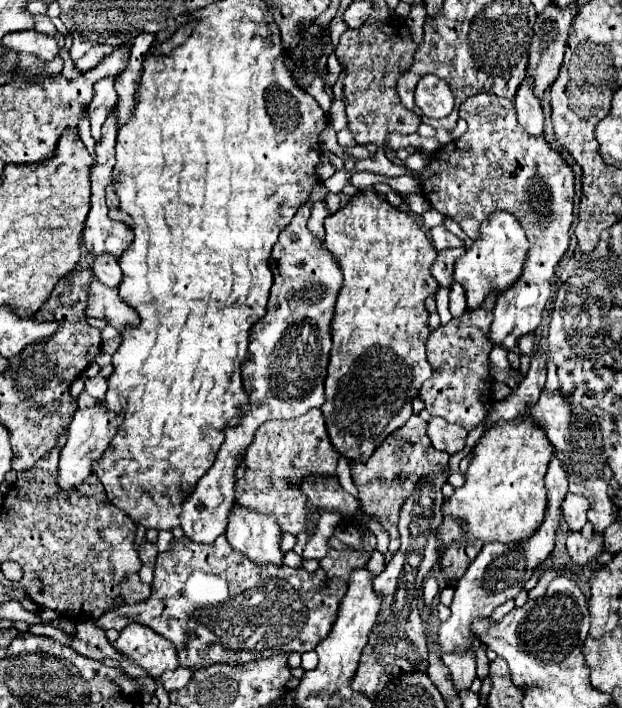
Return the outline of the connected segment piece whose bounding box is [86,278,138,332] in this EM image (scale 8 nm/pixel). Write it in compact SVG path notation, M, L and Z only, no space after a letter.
M96 278L90 284L86 316L102 318L118 332L124 332L124 328L138 324L136 312L128 304L124 304L124 300L118 296L118 288L106 288Z

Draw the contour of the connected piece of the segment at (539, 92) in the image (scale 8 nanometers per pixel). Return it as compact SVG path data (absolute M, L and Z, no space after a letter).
M548 4L544 14L536 20L532 46L530 46L530 54L528 54L528 70L526 70L526 78L532 80L536 98L542 98L546 88L552 86L552 82L558 76L562 56L564 56L564 46L566 46L566 40L568 40L568 30L570 30L572 18L574 18L574 8L576 8L576 4L570 4L566 10L560 10L554 4Z

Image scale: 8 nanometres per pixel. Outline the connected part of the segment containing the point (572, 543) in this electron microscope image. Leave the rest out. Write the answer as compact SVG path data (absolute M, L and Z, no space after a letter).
M568 532L568 538L566 538L566 548L568 548L568 554L570 558L580 564L580 566L588 566L590 564L590 558L592 556L598 556L602 552L602 536L596 536L592 540L586 540L582 536L582 532Z

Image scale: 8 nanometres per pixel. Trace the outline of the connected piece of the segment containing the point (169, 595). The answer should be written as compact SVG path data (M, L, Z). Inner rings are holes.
M186 536L180 540L172 540L172 548L160 552L156 558L154 570L154 594L144 604L120 606L114 612L108 612L104 618L96 620L96 626L102 630L114 628L124 630L132 622L140 622L150 626L154 632L164 636L178 650L178 660L184 668L204 668L214 662L226 664L246 664L258 658L270 658L276 654L292 654L292 652L308 652L314 650L324 636L332 630L336 622L336 612L340 600L346 592L346 582L342 578L332 578L326 582L326 570L318 568L314 574L304 568L288 568L288 566L260 566L240 556L240 552L232 552L226 536L218 536L214 544L192 544Z

